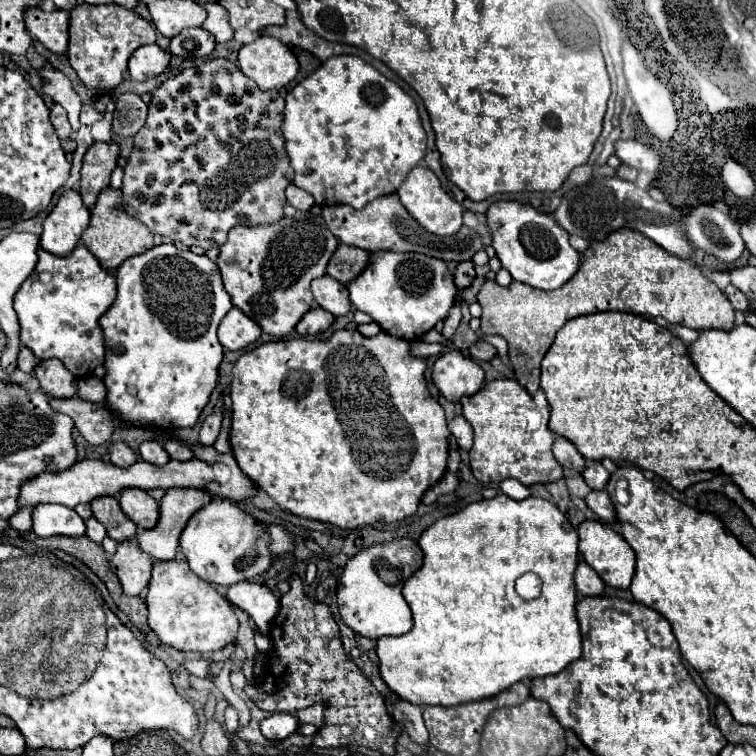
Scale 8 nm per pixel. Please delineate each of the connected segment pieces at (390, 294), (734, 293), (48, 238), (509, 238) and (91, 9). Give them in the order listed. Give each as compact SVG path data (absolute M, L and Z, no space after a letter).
M374 252L372 264L368 264L348 290L356 310L370 314L384 332L406 340L422 338L438 320L444 320L458 292L444 260L428 258L424 254L396 252Z
M726 286L726 290L724 290L724 294L728 296L728 300L732 302L732 306L734 306L734 310L736 312L746 312L748 310L748 304L750 304L750 300L738 290L738 288L732 288L732 286Z
M66 190L58 198L54 210L44 220L40 246L44 246L44 250L56 256L66 256L78 246L80 236L88 228L88 224L90 224L90 210L84 206L80 192Z
M496 202L488 210L488 224L496 256L514 280L540 290L556 290L578 272L580 252L570 244L568 232L564 232L564 228L560 228L550 216L536 212L532 206Z
M116 4L98 6L76 6L70 12L70 44L68 60L76 70L78 78L88 88L108 88L114 90L128 68L128 58L136 48L156 42L156 30L138 12L126 10Z

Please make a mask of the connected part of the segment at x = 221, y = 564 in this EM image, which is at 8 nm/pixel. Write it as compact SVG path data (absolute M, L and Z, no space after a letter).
M228 498L212 500L188 520L180 536L180 550L186 556L190 570L210 584L230 586L236 582L252 580L254 576L264 574L274 560L274 554L270 552L270 534L264 530L262 524L264 522L240 510Z

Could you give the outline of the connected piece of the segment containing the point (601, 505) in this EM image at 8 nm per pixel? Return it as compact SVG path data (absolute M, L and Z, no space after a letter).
M592 490L586 498L588 508L602 520L602 522L616 522L616 512L614 512L614 504L608 496L606 490Z

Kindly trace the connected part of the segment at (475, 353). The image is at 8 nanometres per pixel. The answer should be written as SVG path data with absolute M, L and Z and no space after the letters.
M478 340L472 348L469 348L469 353L472 354L474 360L490 361L494 356L496 356L496 348Z

